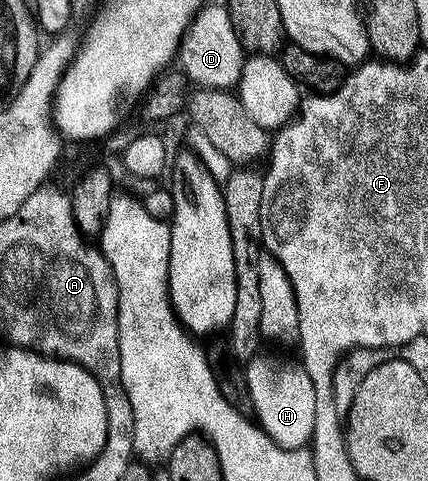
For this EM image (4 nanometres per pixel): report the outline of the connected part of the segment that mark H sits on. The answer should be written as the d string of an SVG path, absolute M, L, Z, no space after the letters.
M258 355L247 362L246 383L250 386L250 397L256 411L255 418L259 426L273 439L278 446L285 449L305 448L311 439L312 427L315 426L316 401L312 381L308 378L306 370L301 366L292 367Z

